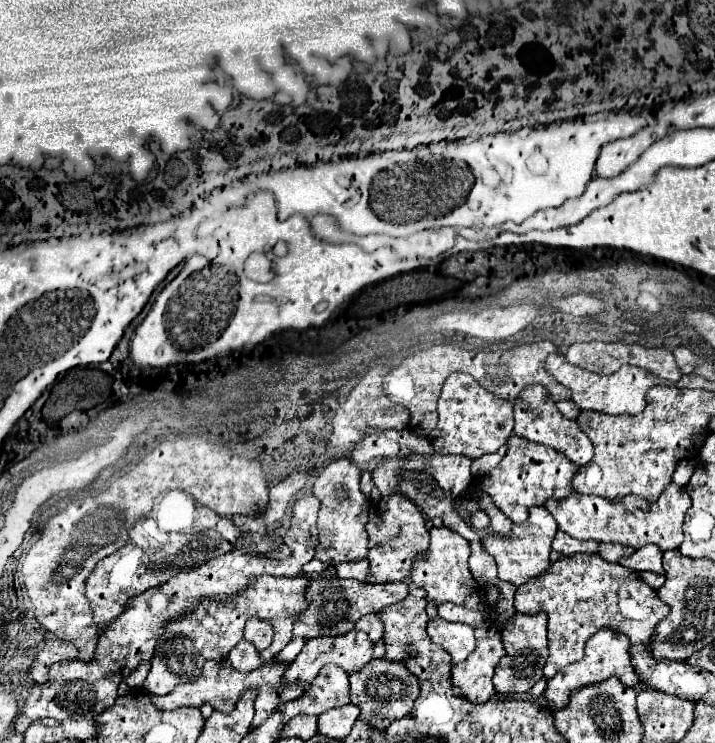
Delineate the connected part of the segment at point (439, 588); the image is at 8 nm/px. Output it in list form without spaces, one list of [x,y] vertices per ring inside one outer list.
[[[433,526],[429,532],[431,532],[429,548],[415,556],[413,568],[411,568],[411,580],[427,592],[427,602],[433,602],[435,606],[441,606],[445,602],[465,604],[469,596],[481,590],[481,586],[477,584],[477,580],[473,578],[467,566],[467,558],[471,554],[469,542],[445,526],[439,526],[439,528]]]

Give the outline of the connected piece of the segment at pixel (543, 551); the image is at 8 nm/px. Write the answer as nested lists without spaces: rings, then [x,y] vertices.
[[[539,506],[539,508],[529,510],[527,522],[513,526],[513,530],[511,530],[513,536],[501,538],[501,536],[487,534],[481,542],[483,542],[483,548],[495,558],[497,568],[499,568],[499,578],[513,586],[521,586],[527,580],[549,572],[549,568],[551,568],[549,552],[551,552],[551,542],[555,538],[555,532],[557,532],[555,518],[543,506]]]

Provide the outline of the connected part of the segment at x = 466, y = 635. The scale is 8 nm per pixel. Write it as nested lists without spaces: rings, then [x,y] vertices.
[[[435,618],[427,626],[427,634],[433,644],[445,648],[451,654],[453,664],[461,664],[475,650],[473,628],[467,628],[465,624],[453,624]]]

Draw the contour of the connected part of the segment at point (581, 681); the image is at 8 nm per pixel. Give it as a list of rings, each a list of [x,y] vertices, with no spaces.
[[[599,630],[585,644],[585,658],[575,662],[575,664],[571,664],[571,666],[567,666],[567,668],[563,668],[563,672],[557,672],[557,676],[547,682],[547,688],[545,688],[547,710],[551,714],[555,714],[557,710],[561,710],[561,708],[565,708],[569,704],[569,694],[573,690],[589,686],[589,684],[603,682],[603,680],[607,680],[611,676],[617,676],[627,686],[635,686],[639,682],[639,678],[633,672],[631,660],[629,660],[627,636],[623,636],[619,632],[611,632],[611,630]]]

